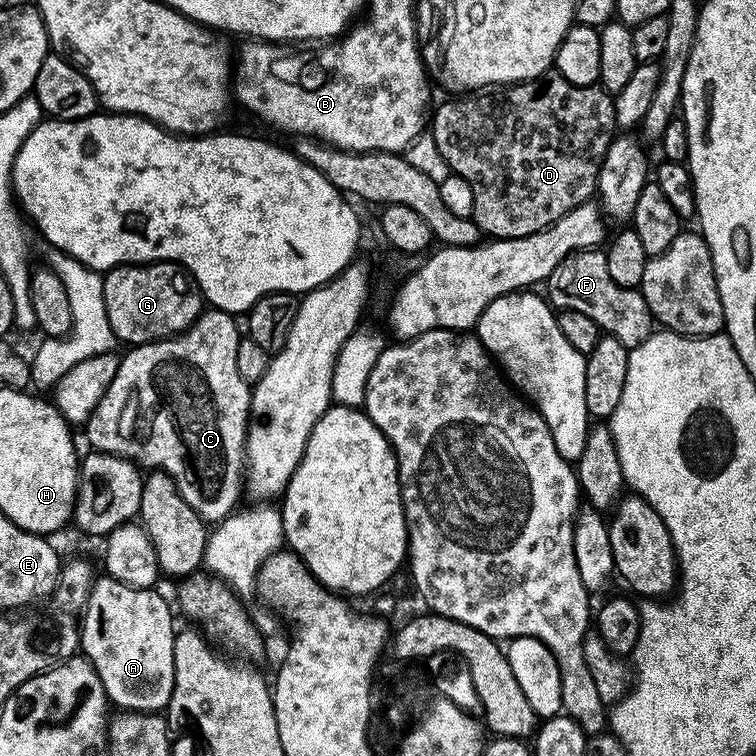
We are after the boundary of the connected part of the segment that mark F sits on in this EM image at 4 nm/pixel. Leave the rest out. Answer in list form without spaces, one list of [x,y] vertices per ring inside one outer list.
[[[599,247],[572,252],[556,267],[546,281],[546,299],[553,309],[578,310],[600,328],[601,333],[618,338],[629,350],[637,348],[654,331],[654,321],[646,298],[635,288],[623,288],[610,278],[606,258]]]

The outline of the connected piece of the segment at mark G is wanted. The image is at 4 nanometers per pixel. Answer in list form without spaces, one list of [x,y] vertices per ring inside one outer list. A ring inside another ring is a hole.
[[[153,262],[151,264],[122,264],[103,273],[106,318],[114,330],[117,341],[125,345],[152,344],[155,340],[166,340],[185,332],[202,311],[202,293],[179,264]]]

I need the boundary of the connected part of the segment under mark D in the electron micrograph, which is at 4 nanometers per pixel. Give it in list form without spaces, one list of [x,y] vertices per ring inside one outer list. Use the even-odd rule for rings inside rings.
[[[545,74],[537,80],[522,80],[518,84],[506,84],[493,86],[487,90],[468,94],[465,100],[457,104],[435,105],[430,116],[430,133],[437,146],[437,152],[448,163],[449,169],[455,175],[466,178],[470,182],[470,190],[474,190],[474,210],[472,219],[485,237],[498,240],[513,240],[529,236],[535,232],[549,228],[558,218],[562,218],[570,210],[574,210],[579,204],[587,204],[596,196],[596,183],[598,182],[598,170],[602,166],[602,158],[606,158],[606,150],[610,146],[613,136],[617,135],[616,127],[616,101],[609,93],[599,86],[574,86],[566,82],[559,74]]]

